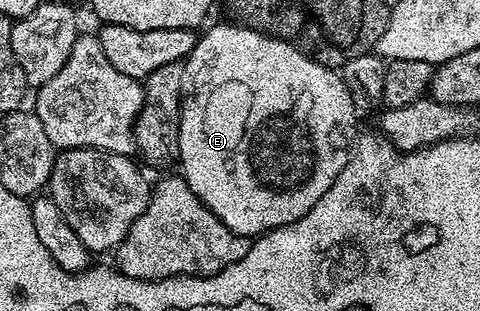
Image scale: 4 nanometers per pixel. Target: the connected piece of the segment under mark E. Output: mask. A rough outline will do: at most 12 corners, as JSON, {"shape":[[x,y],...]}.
{"shape":[[216,24],[179,171],[234,234],[293,224],[358,139],[337,69]]}

